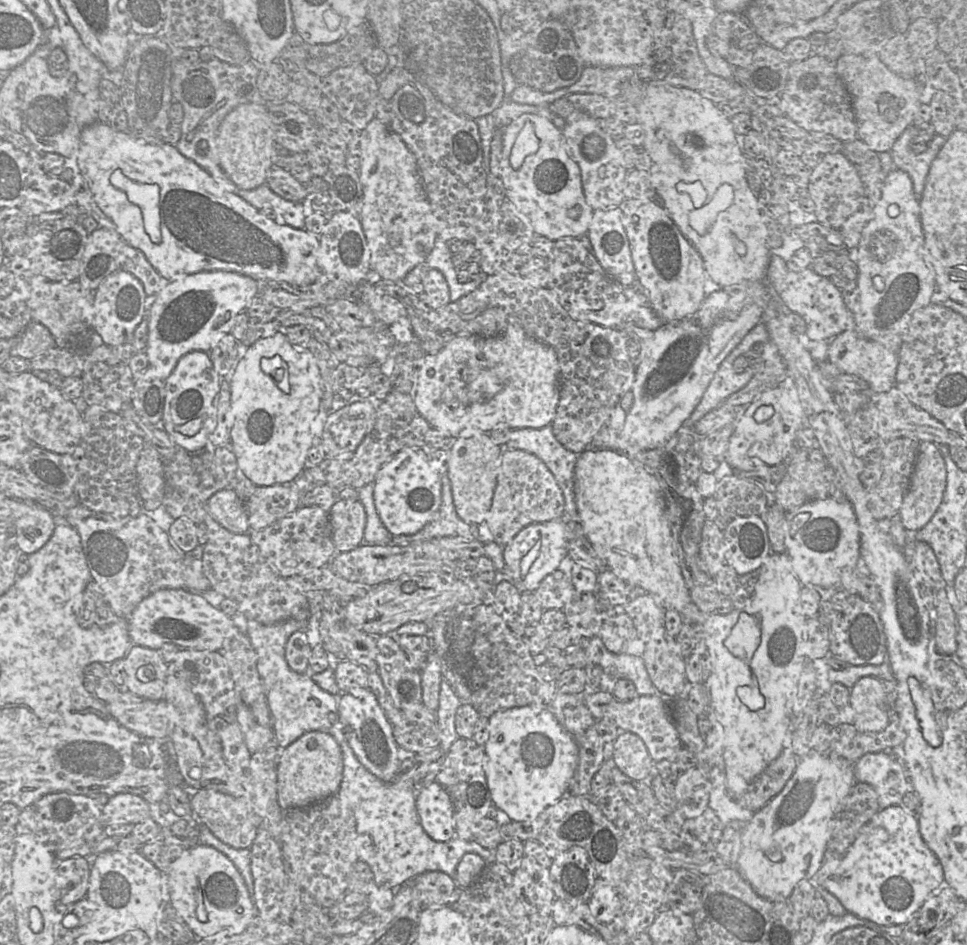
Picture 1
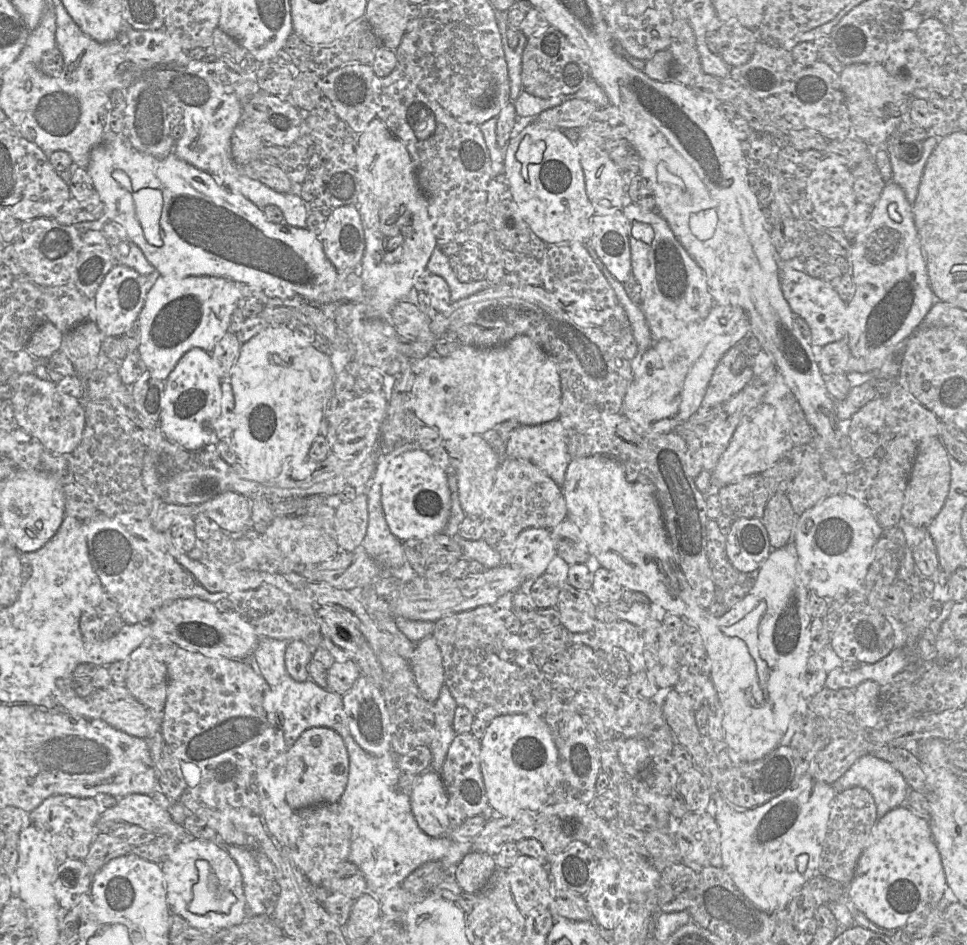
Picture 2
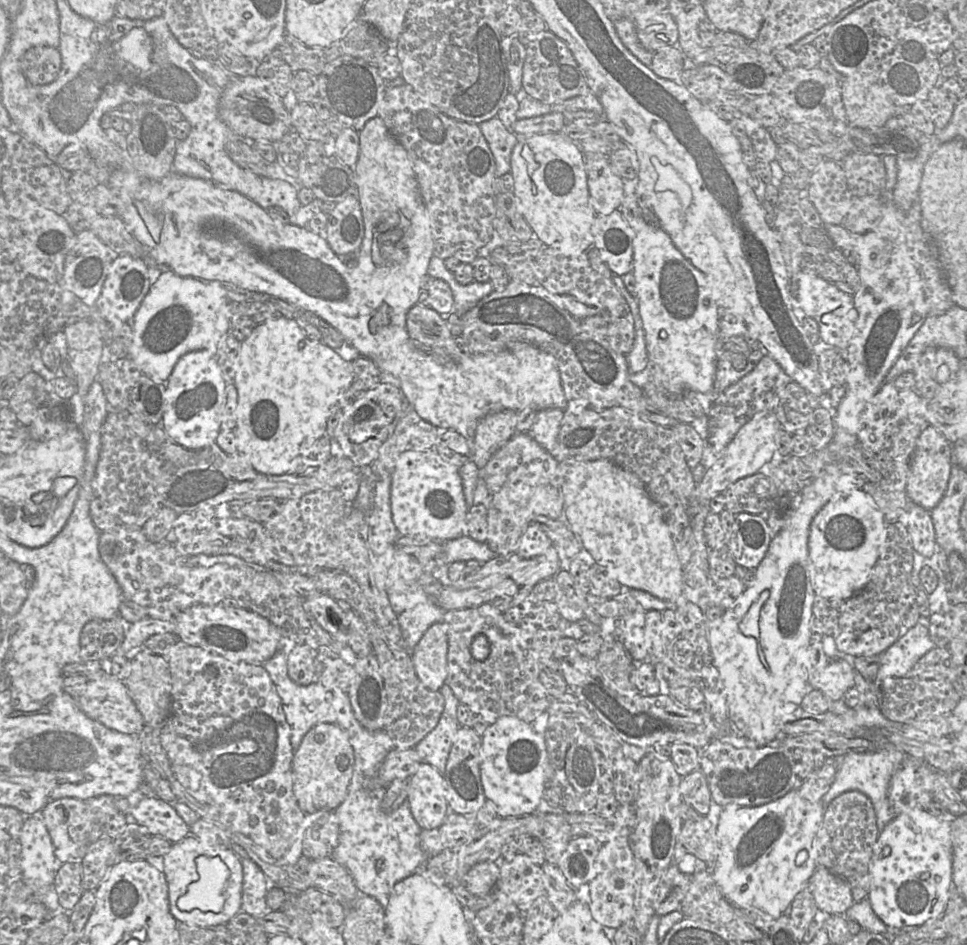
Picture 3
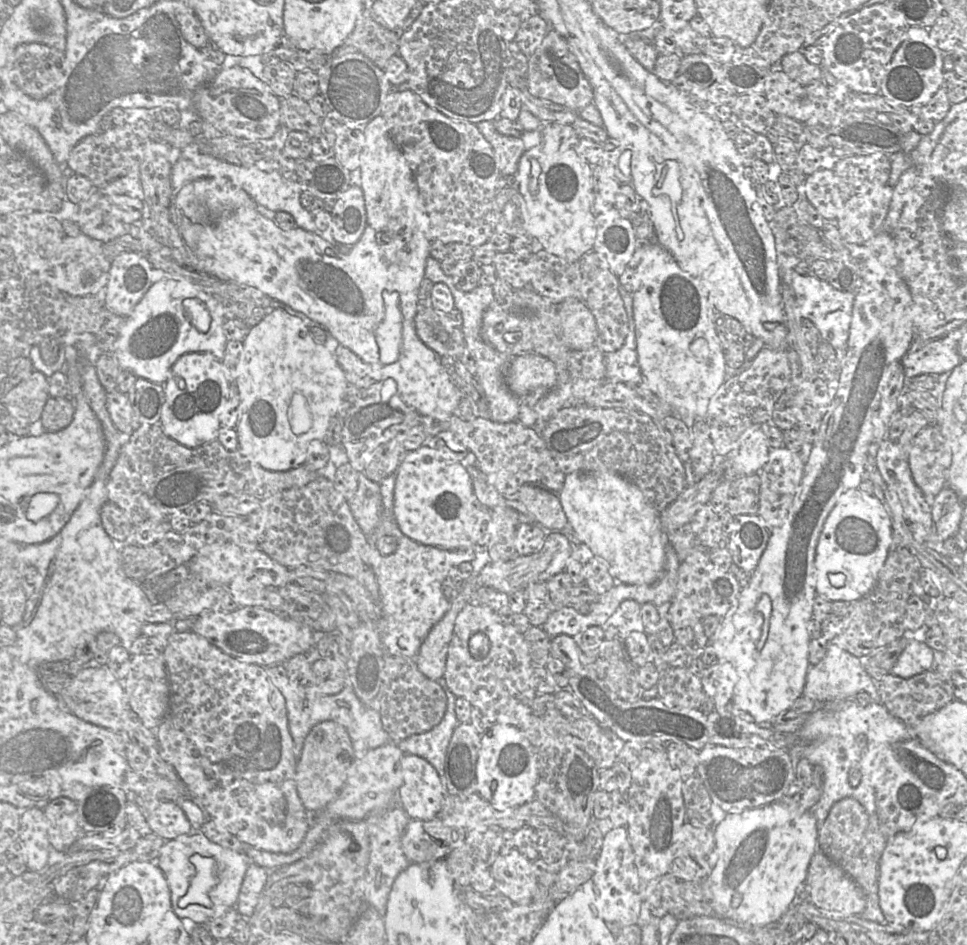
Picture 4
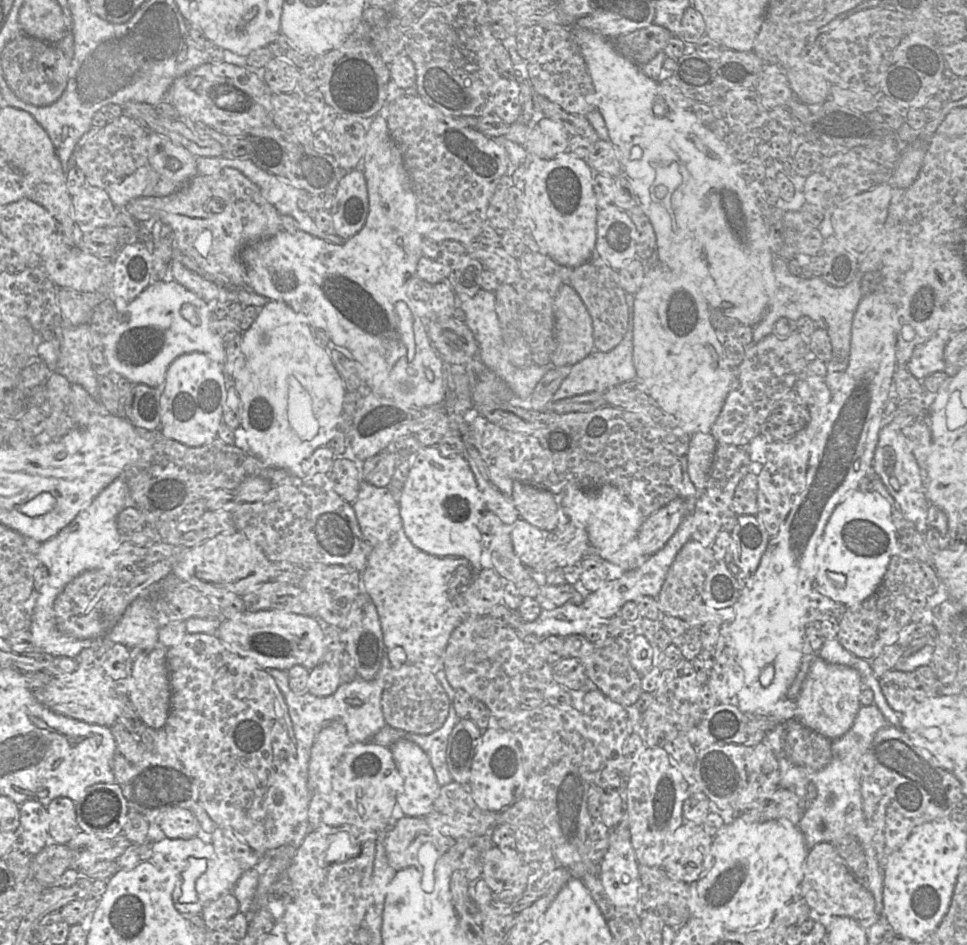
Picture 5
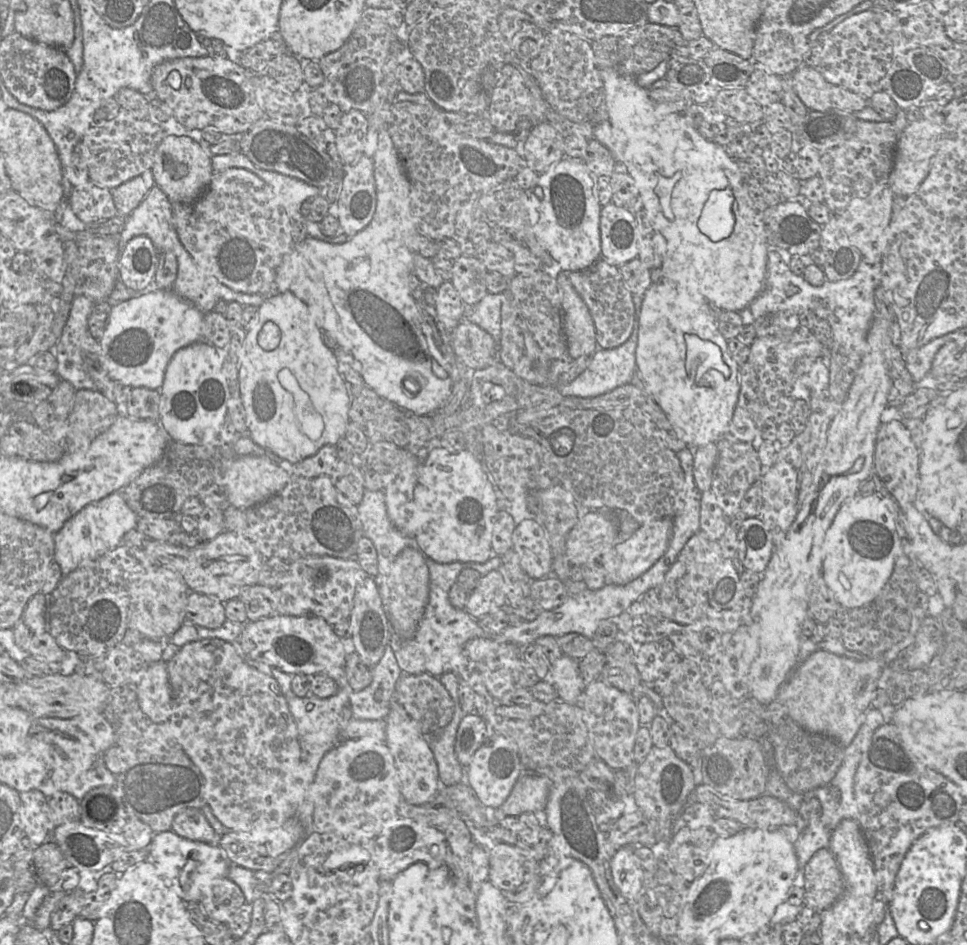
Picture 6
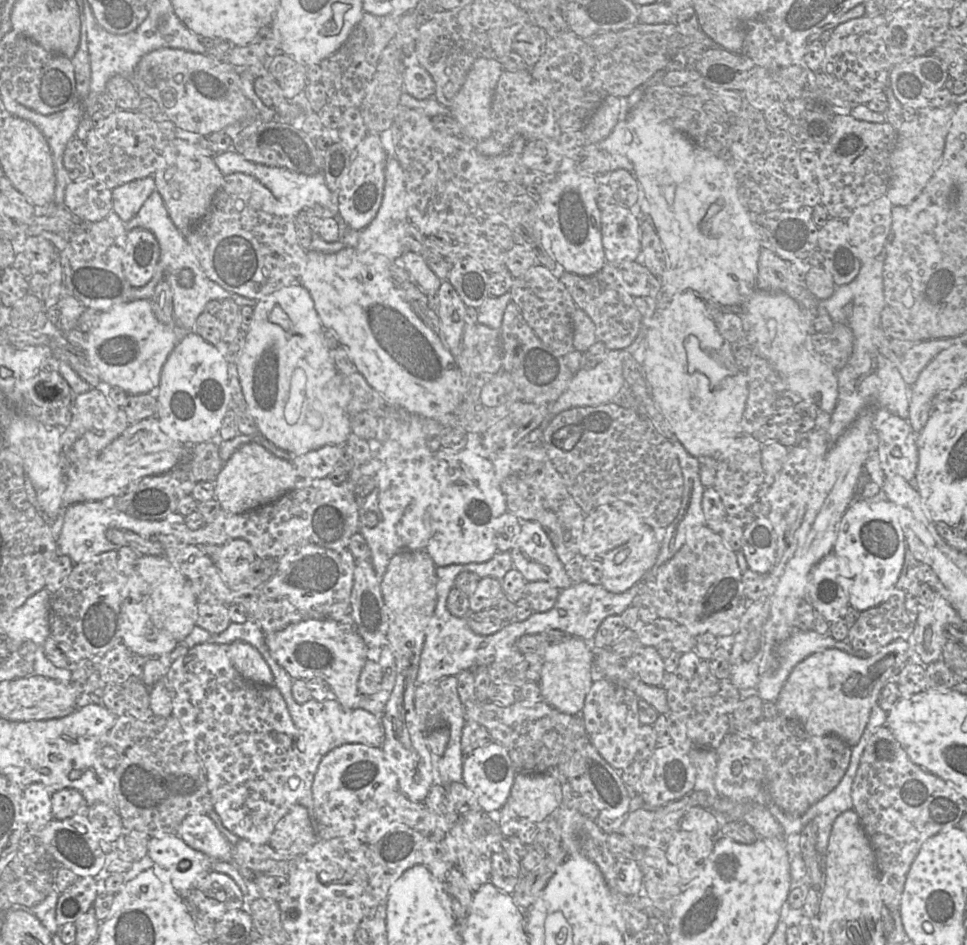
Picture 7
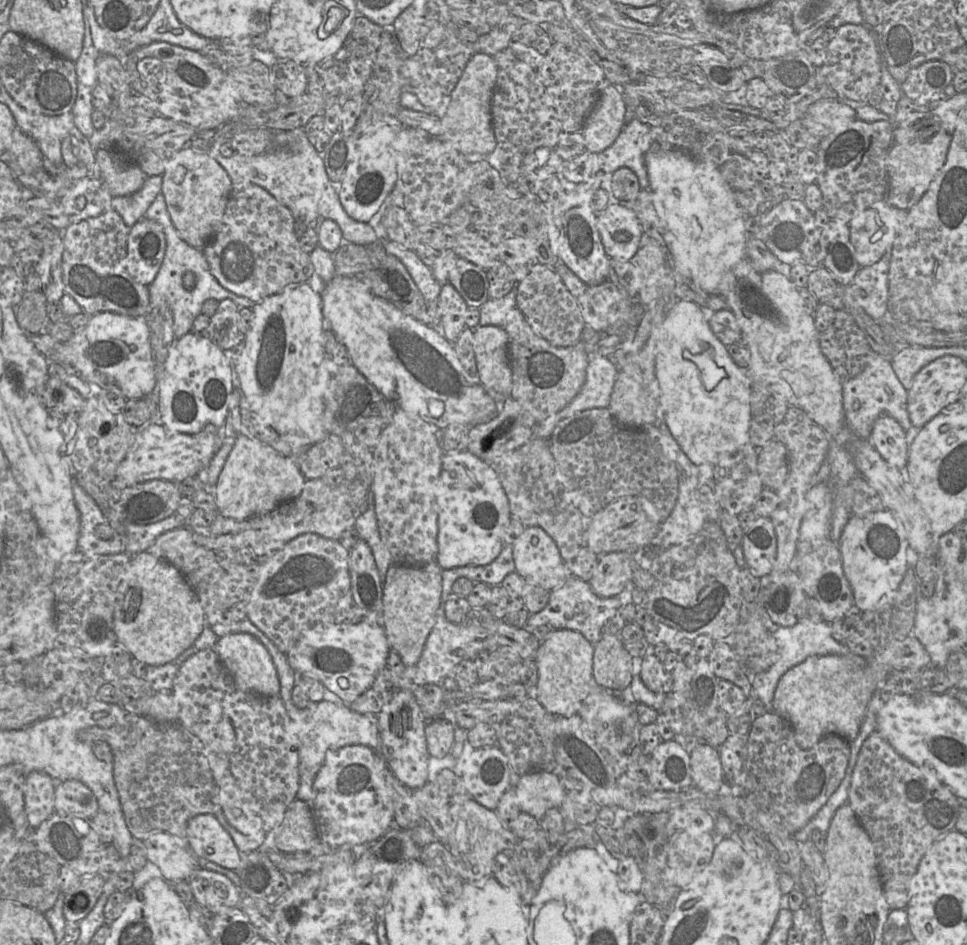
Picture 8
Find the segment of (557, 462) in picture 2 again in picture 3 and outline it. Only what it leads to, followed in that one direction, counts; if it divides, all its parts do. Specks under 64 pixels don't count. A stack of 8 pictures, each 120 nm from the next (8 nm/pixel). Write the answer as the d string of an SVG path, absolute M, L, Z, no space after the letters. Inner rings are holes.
M559 408L540 410L528 432L535 441L553 456L554 450L557 446L557 439L563 414L564 410Z

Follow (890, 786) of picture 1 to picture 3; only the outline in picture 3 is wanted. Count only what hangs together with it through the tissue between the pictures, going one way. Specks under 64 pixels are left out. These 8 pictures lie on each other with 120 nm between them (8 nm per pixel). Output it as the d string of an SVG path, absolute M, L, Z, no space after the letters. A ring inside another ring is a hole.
M886 739L871 740L875 744L875 748L872 751L847 754L838 759L835 780L828 792L823 796L822 802L827 806L833 799L851 790L858 790L864 793L873 804L880 833L896 815L889 800L888 790L893 774L900 768L907 755Z

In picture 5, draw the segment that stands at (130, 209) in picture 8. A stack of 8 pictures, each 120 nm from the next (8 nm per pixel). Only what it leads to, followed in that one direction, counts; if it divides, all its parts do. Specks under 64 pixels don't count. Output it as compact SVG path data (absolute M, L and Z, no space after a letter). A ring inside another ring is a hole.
M143 166L104 190L116 207L124 209L130 201L138 197L152 196L152 188L159 180L155 172L148 166Z

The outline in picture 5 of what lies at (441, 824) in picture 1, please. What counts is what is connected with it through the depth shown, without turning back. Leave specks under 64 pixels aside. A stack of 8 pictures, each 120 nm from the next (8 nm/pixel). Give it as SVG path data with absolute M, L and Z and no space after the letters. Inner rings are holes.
M406 739L398 740L390 749L402 777L399 807L404 815L425 817L440 789L429 757L417 744Z

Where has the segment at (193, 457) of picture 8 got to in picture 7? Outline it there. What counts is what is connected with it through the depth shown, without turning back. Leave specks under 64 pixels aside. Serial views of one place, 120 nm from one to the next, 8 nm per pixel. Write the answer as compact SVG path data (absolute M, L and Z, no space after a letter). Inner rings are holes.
M156 417L146 418L138 422L129 424L127 428L116 439L114 439L96 458L94 458L93 460L90 460L84 466L73 465L73 467L69 470L69 472L67 473L66 487L62 495L63 520L64 520L65 509L71 506L72 504L79 503L79 502L86 502L86 501L109 502L109 500L112 499L114 496L116 496L119 492L124 490L126 487L128 487L132 483L140 480L141 478L146 477L146 476L151 476L151 475L162 474L162 473L169 471L182 458L182 449L183 449L183 446L181 444L172 440L160 429L159 422Z

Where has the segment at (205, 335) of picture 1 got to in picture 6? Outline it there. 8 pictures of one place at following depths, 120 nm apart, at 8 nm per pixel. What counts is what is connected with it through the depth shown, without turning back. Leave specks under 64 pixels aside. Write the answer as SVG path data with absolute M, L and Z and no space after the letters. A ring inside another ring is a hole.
M154 290L112 305L99 340L99 361L114 382L158 390L166 367L180 349L201 339L203 313L172 290Z

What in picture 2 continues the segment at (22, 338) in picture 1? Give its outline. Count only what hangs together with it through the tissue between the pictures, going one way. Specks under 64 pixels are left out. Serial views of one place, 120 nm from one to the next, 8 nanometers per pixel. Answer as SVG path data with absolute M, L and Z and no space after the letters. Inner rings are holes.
M45 321L32 332L25 350L38 360L47 360L61 348L63 336L54 324Z

